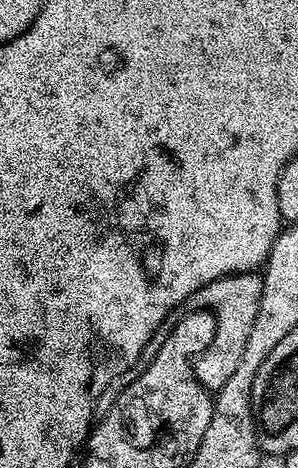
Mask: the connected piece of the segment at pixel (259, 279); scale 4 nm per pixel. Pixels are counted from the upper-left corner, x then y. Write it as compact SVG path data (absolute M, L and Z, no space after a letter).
M258 271L236 272L233 276L223 276L207 285L205 296L211 300L219 300L219 308L215 312L215 329L213 342L207 349L194 357L195 377L202 388L214 394L225 381L235 372L245 351L245 341L249 339L249 330L253 330L253 318L257 318L263 293L263 277Z

